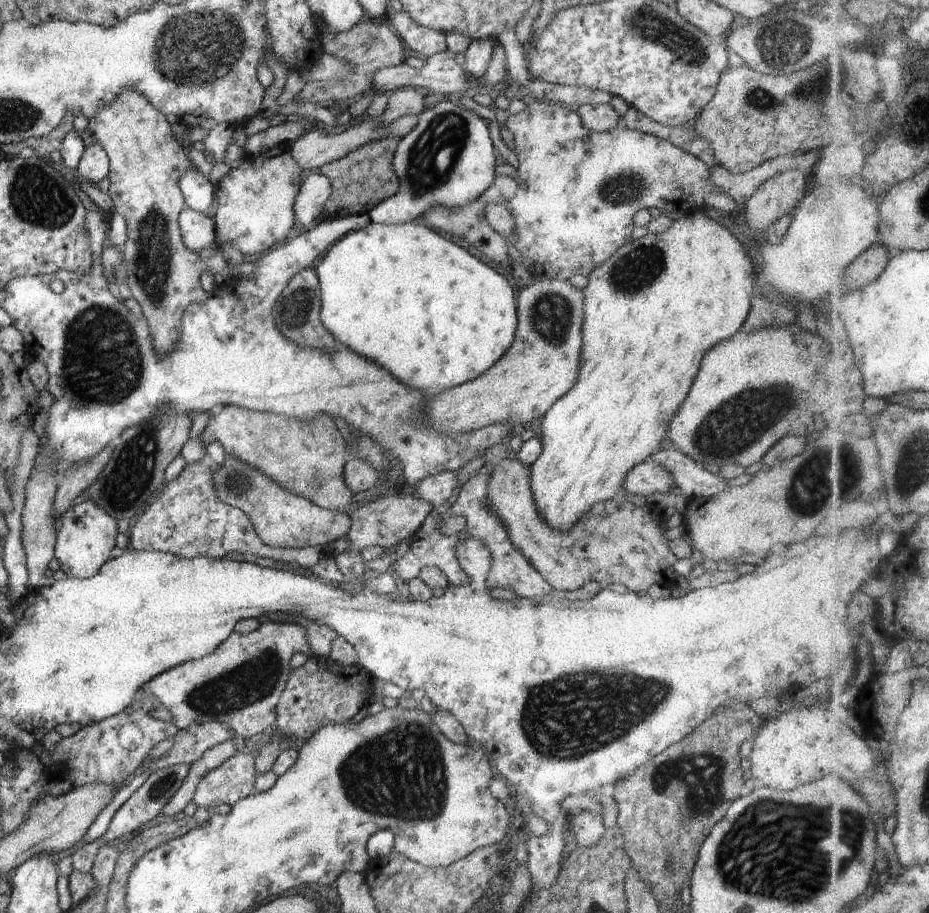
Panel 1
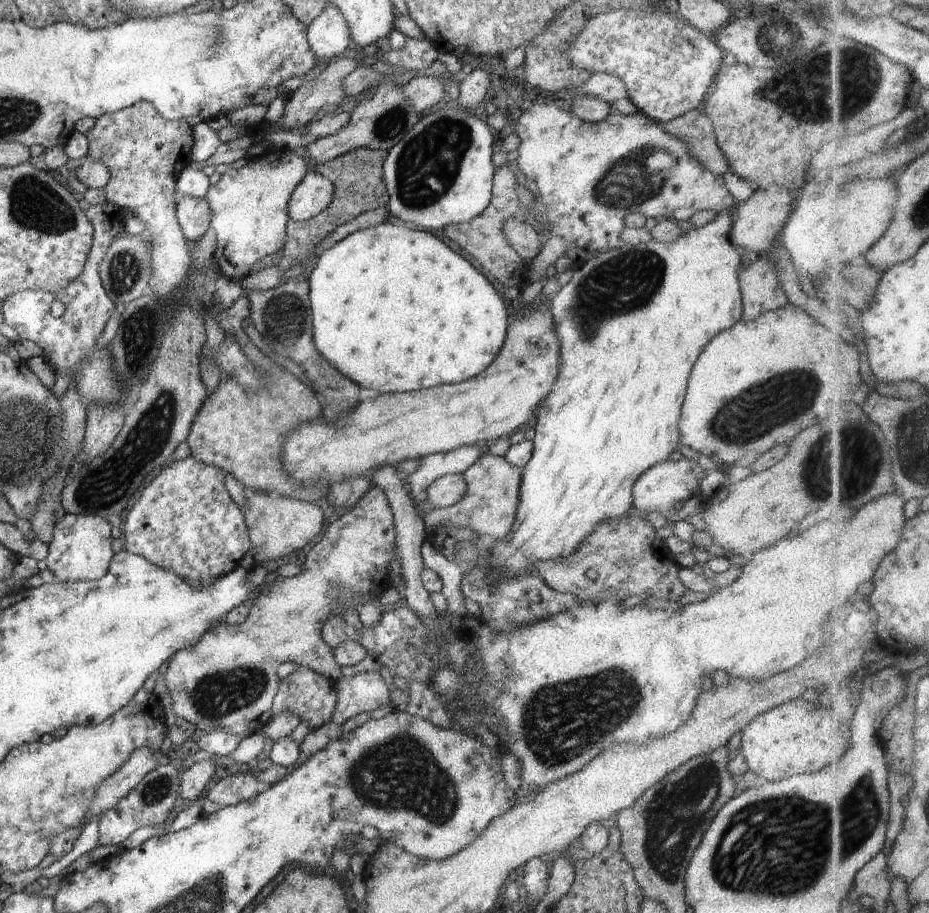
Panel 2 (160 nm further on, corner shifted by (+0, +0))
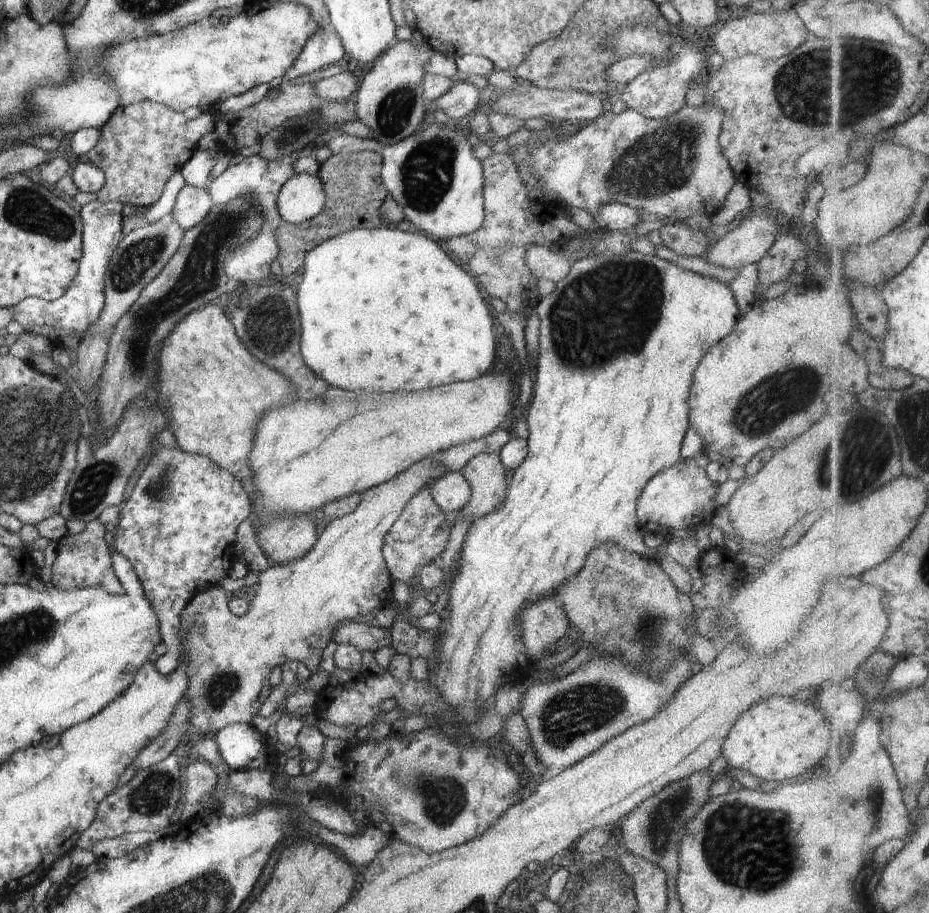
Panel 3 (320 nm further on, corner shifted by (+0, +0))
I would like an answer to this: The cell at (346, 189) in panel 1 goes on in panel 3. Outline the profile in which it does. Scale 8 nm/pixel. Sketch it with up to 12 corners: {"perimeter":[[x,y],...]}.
{"perimeter":[[375,151],[332,155],[320,165],[324,210],[280,222],[282,276],[318,244],[382,227],[387,190]]}

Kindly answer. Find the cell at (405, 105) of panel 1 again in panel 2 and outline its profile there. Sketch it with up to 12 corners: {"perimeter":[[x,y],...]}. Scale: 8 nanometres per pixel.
{"perimeter":[[436,77],[413,78],[403,88],[420,115],[447,98],[447,84]]}

